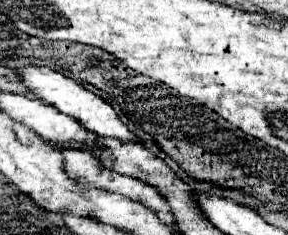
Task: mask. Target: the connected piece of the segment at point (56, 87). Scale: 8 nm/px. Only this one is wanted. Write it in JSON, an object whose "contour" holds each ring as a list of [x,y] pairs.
{"contour":[[[23,66],[19,72],[21,72],[21,78],[25,80],[25,84],[29,86],[29,90],[33,90],[41,100],[53,104],[59,112],[81,122],[87,130],[91,130],[99,136],[113,136],[113,138],[121,138],[121,140],[129,138],[131,142],[139,142],[139,138],[133,132],[129,132],[129,128],[119,120],[115,110],[111,110],[111,106],[103,98],[99,98],[93,92],[89,92],[87,88],[83,88],[77,80],[73,80],[61,72],[55,72],[51,68],[43,68],[43,66]]]}

